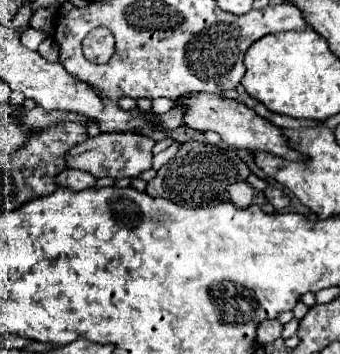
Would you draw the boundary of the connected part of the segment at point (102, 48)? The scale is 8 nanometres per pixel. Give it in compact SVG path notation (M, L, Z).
M96 28L84 38L84 56L94 64L104 64L112 58L114 40L106 28Z

